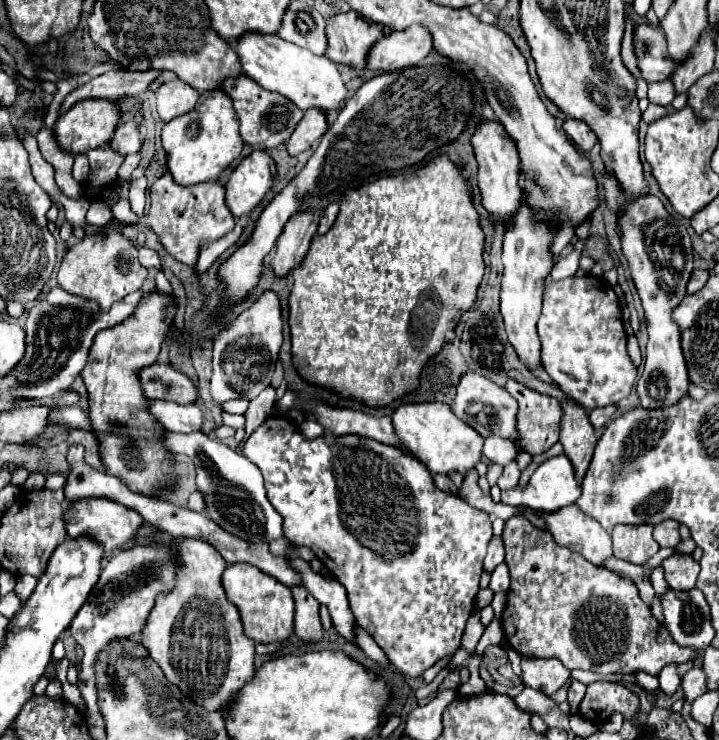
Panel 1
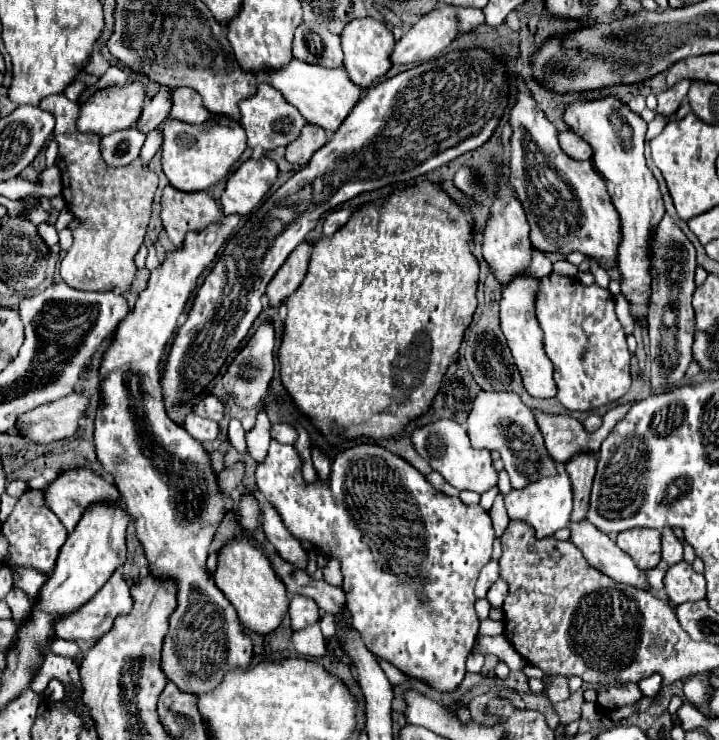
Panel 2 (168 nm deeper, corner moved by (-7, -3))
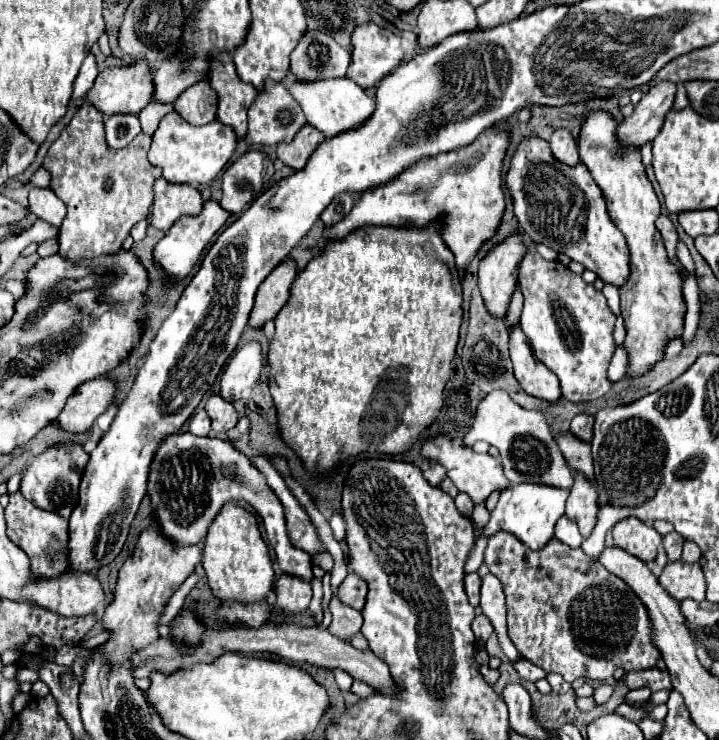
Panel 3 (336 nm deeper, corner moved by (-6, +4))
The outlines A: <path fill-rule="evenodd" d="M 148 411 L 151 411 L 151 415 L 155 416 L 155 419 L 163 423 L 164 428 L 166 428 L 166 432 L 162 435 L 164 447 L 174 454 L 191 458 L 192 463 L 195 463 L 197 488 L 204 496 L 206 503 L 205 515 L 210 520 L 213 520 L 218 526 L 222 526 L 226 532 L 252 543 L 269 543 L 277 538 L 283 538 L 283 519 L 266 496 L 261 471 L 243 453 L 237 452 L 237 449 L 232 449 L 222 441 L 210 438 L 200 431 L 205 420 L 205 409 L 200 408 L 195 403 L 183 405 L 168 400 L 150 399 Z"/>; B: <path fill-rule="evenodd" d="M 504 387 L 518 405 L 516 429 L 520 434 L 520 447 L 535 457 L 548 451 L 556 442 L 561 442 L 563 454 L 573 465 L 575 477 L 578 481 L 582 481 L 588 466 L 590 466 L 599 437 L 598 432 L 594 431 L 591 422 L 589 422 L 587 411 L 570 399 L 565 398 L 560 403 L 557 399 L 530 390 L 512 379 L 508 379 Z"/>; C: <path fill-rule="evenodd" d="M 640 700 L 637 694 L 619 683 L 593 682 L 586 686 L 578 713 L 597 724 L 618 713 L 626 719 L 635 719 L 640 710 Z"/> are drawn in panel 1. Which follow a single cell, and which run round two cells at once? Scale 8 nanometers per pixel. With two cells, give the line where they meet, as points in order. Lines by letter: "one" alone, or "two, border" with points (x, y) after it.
A: two, border (166, 431), (183, 433), (199, 431)
B: two, border (561, 403), (562, 415), (558, 441)
C: one

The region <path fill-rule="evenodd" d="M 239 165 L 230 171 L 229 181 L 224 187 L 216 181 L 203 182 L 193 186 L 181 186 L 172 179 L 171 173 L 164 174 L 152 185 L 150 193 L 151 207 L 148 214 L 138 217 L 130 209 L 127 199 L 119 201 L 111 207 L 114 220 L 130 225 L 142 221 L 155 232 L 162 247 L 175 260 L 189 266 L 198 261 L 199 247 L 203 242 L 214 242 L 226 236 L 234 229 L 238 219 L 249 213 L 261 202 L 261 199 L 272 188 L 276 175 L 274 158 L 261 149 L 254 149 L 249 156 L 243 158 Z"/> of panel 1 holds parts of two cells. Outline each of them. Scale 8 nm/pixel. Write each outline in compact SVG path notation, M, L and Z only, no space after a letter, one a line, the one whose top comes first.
M254 149L230 171L229 181L224 185L226 208L233 217L241 219L261 202L272 188L276 175L274 158L261 149Z
M165 171L152 185L150 198L149 213L142 217L132 212L127 199L119 198L119 201L111 207L114 220L128 225L142 221L155 232L162 247L175 260L189 266L197 263L199 247L203 242L214 242L226 236L238 221L226 208L225 188L217 180L193 186L181 186L174 182L169 171Z

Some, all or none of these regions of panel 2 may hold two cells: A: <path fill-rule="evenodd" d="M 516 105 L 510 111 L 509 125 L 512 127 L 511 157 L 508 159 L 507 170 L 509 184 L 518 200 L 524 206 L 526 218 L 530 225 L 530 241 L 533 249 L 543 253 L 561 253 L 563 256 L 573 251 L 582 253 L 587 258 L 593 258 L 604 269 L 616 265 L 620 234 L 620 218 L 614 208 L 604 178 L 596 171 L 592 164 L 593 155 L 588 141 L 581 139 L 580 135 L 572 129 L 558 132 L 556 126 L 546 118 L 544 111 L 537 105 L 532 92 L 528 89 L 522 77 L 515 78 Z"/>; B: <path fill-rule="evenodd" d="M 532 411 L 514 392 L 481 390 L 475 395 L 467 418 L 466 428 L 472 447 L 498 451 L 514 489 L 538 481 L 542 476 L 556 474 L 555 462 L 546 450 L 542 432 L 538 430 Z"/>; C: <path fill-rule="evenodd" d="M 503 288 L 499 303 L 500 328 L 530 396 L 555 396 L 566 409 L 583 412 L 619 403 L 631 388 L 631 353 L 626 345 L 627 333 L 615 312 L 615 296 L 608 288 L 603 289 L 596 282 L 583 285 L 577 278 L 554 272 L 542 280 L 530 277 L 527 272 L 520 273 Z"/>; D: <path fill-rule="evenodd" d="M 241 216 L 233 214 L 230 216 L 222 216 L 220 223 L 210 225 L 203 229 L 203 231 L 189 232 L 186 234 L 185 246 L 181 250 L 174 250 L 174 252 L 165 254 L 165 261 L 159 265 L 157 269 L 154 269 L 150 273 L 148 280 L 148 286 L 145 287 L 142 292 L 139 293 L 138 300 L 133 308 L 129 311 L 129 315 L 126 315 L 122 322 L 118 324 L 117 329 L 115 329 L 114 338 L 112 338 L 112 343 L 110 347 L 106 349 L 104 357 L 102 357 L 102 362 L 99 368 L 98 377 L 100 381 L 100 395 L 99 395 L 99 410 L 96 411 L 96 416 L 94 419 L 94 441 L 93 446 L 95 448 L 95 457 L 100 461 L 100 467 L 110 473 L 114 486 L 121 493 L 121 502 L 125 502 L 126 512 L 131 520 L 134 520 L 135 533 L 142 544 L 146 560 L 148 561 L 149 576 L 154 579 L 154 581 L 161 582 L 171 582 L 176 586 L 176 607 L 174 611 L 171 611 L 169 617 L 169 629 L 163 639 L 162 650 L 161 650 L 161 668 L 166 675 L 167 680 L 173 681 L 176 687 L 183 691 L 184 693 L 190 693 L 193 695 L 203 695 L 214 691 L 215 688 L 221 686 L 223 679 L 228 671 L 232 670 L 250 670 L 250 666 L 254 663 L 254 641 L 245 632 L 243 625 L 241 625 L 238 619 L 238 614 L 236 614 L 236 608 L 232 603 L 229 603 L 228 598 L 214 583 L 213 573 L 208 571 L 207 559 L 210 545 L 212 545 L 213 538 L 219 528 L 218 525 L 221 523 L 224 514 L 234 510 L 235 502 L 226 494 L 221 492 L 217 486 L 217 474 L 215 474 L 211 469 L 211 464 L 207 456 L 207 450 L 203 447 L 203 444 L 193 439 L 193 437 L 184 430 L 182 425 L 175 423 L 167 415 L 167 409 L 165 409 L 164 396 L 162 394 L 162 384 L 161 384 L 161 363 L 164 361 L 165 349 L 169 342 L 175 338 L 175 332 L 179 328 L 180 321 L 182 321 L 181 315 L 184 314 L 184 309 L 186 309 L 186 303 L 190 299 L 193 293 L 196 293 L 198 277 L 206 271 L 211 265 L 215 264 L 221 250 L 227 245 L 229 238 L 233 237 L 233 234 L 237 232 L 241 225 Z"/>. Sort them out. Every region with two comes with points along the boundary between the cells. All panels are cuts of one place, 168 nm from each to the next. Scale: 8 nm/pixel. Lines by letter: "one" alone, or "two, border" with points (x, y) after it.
A: two, border (559, 132), (559, 146), (567, 154), (578, 160), (590, 160)
B: one
C: two, border (541, 280), (535, 294), (535, 317), (542, 331), (544, 352), (553, 366), (555, 395)
D: one

